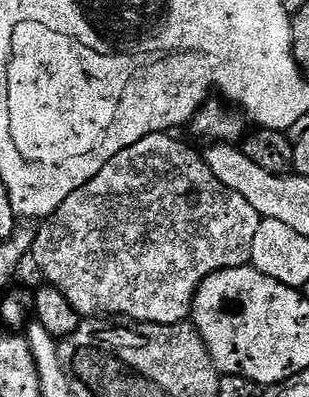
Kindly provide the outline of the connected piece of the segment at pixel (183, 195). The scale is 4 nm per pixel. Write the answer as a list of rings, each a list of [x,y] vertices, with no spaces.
[[[168,132],[151,134],[138,140],[138,144],[118,152],[118,156],[114,156],[114,160],[110,160],[106,168],[98,172],[98,176],[94,176],[85,186],[78,188],[70,196],[66,196],[62,205],[41,225],[44,227],[40,231],[38,229],[35,231],[30,258],[36,261],[36,266],[44,277],[43,281],[58,292],[62,292],[62,296],[66,296],[66,300],[74,304],[74,308],[80,315],[115,316],[117,319],[133,322],[178,324],[191,315],[192,301],[202,280],[206,280],[210,274],[219,270],[229,270],[251,263],[254,235],[258,233],[262,221],[260,213],[250,208],[250,203],[242,200],[238,192],[230,192],[230,188],[226,188],[226,184],[222,184],[222,180],[218,180],[218,176],[210,172],[210,168],[199,153],[195,154],[186,143],[172,137],[176,136]]]

